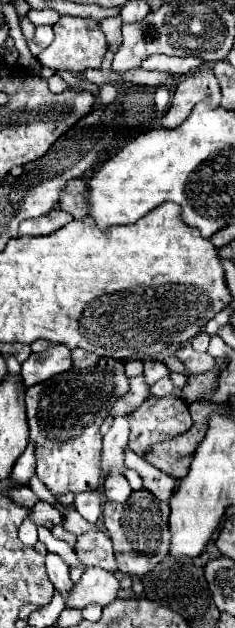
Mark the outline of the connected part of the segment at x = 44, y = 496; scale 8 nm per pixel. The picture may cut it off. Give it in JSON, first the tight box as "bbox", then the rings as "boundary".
{"bbox":[29,474,75,512],"boundary":[[[35,474],[30,482],[29,482],[29,487],[31,490],[39,497],[40,500],[46,501],[53,505],[56,509],[58,509],[60,512],[69,512],[71,510],[75,510],[75,506],[72,505],[70,507],[65,507],[57,500],[55,497],[51,494],[51,492],[45,487],[43,483],[39,480],[37,475]]]}

